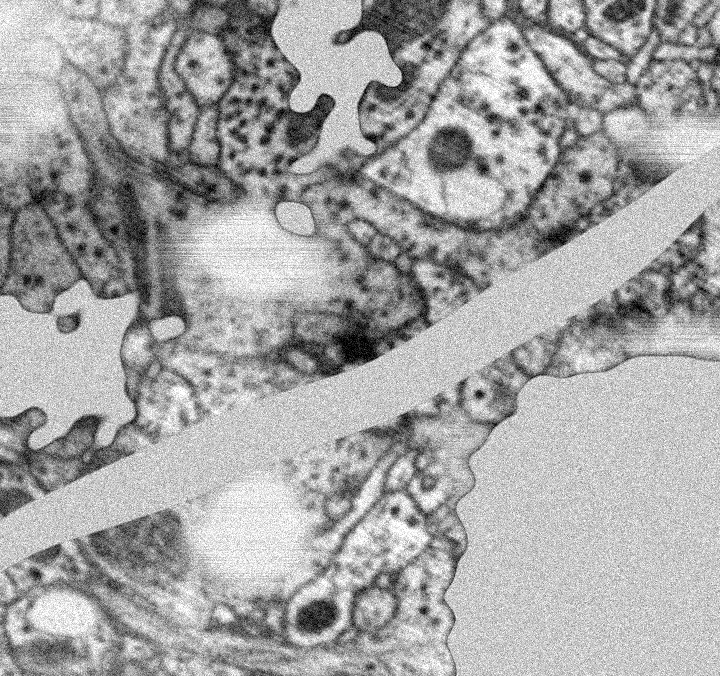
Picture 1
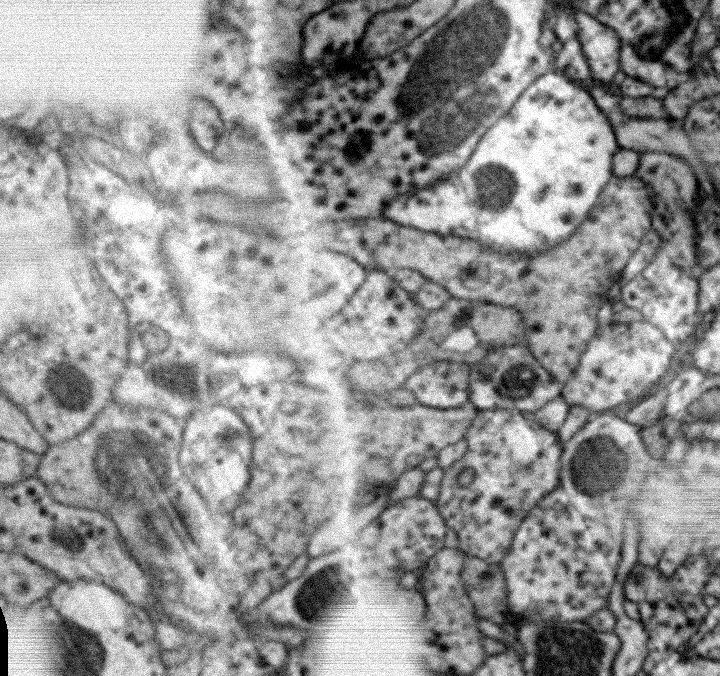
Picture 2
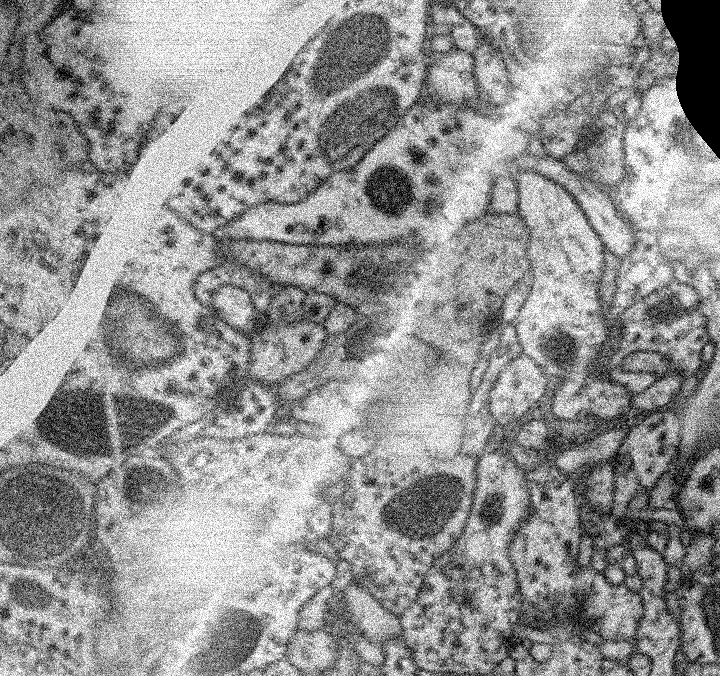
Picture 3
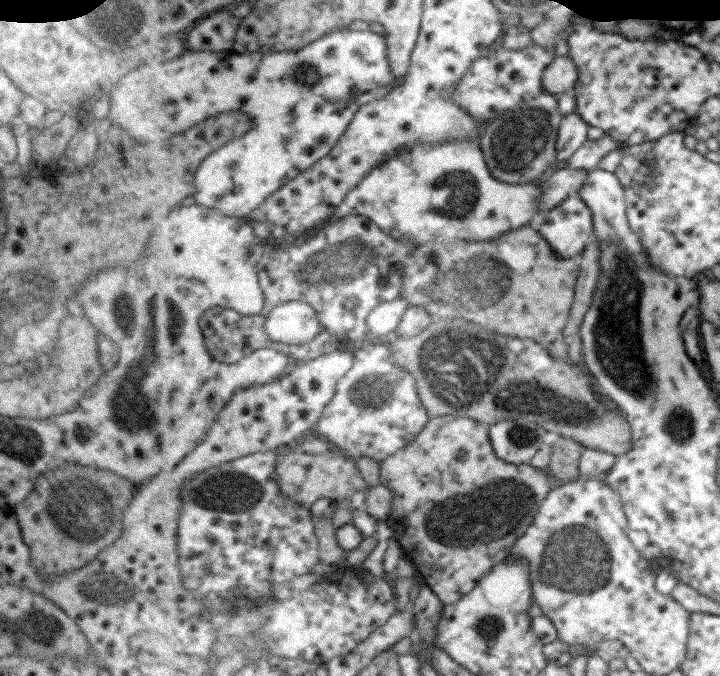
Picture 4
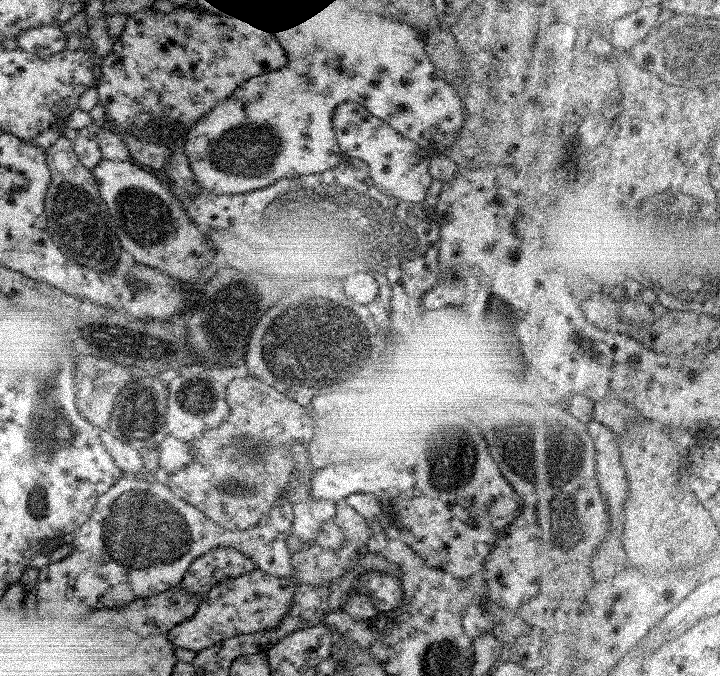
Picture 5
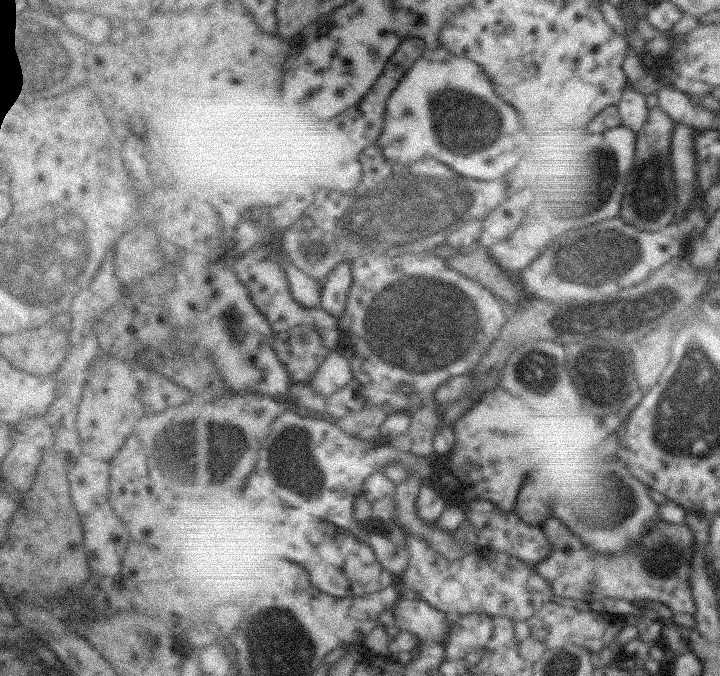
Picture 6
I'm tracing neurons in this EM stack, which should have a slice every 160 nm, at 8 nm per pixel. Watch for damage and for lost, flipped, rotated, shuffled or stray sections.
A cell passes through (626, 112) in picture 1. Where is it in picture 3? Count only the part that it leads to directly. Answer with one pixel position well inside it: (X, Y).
(561, 325)

